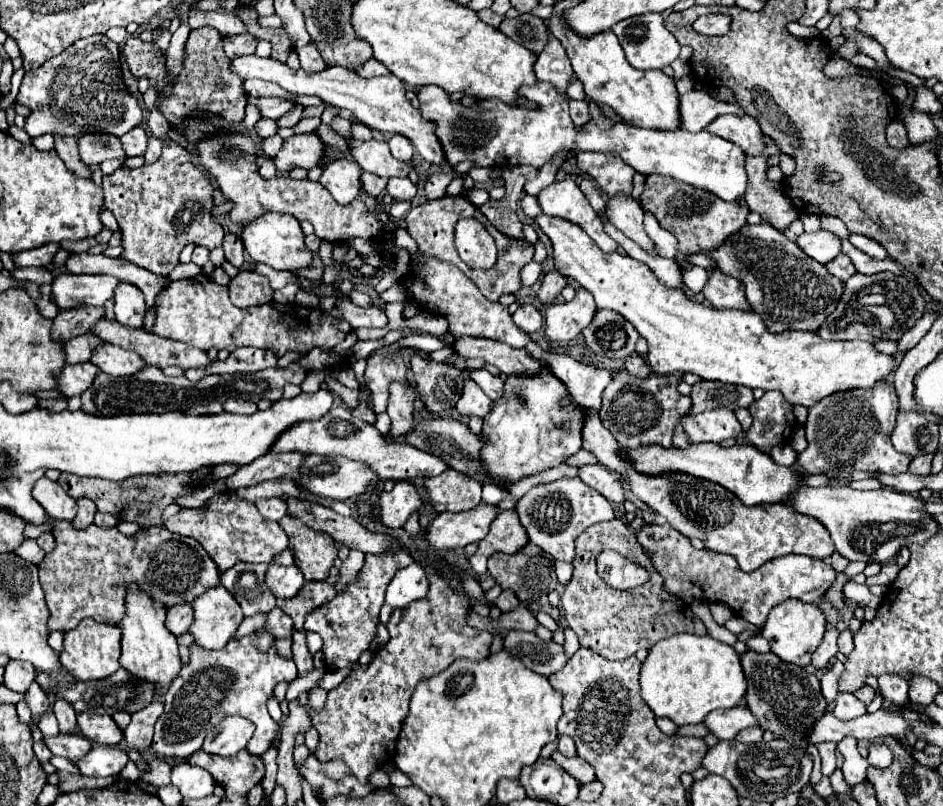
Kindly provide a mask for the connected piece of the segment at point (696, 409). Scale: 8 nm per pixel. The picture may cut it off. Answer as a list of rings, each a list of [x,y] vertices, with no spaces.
[[[701,380],[693,386],[691,400],[693,400],[691,412],[699,414],[705,410],[713,410],[713,408],[729,408],[729,410],[749,408],[755,398],[753,398],[753,392],[745,386],[737,388],[733,384]]]

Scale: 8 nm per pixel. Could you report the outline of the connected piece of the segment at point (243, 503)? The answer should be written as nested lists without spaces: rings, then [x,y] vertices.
[[[221,492],[207,500],[205,508],[181,508],[171,516],[165,528],[173,534],[195,538],[217,564],[219,572],[229,570],[239,562],[265,562],[269,564],[277,554],[287,548],[287,534],[279,522],[265,520],[253,502],[239,498],[235,492]]]

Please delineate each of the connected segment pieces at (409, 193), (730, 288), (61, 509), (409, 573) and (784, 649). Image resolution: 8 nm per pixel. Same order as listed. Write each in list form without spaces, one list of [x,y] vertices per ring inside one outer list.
[[[391,178],[387,184],[387,194],[391,194],[393,200],[413,200],[415,192],[415,184],[409,178]]]
[[[713,268],[709,272],[709,280],[703,288],[703,296],[711,302],[713,308],[739,308],[749,310],[749,304],[745,300],[745,286],[741,280],[723,274],[719,268]]]
[[[39,478],[33,486],[33,498],[43,506],[49,518],[55,520],[73,520],[77,514],[75,500],[53,480]]]
[[[413,562],[407,568],[397,570],[393,580],[389,582],[385,602],[391,604],[393,608],[405,608],[415,600],[425,598],[427,590],[429,590],[427,574],[417,562]]]
[[[783,602],[781,606],[775,606],[765,622],[765,628],[761,630],[761,636],[769,642],[771,652],[777,654],[781,660],[791,662],[795,666],[809,666],[811,654],[821,644],[821,638],[825,634],[825,616],[817,604],[803,604],[803,602]]]

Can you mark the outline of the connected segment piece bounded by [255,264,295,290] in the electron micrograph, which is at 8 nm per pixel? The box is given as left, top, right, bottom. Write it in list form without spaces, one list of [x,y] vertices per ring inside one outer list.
[[[255,264],[255,270],[257,270],[259,274],[263,274],[263,276],[271,282],[273,290],[281,290],[287,282],[295,280],[295,274],[291,274],[291,272],[283,272],[283,270],[273,270],[273,268],[265,266],[265,264]]]

